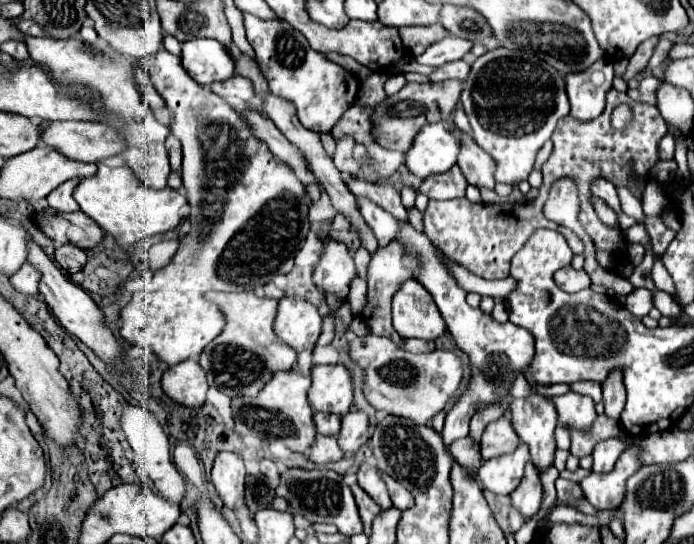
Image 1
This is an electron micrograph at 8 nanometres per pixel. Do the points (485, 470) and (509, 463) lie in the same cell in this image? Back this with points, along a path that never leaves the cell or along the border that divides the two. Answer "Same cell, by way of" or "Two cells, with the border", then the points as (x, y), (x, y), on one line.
Same cell, by way of (497, 469)

